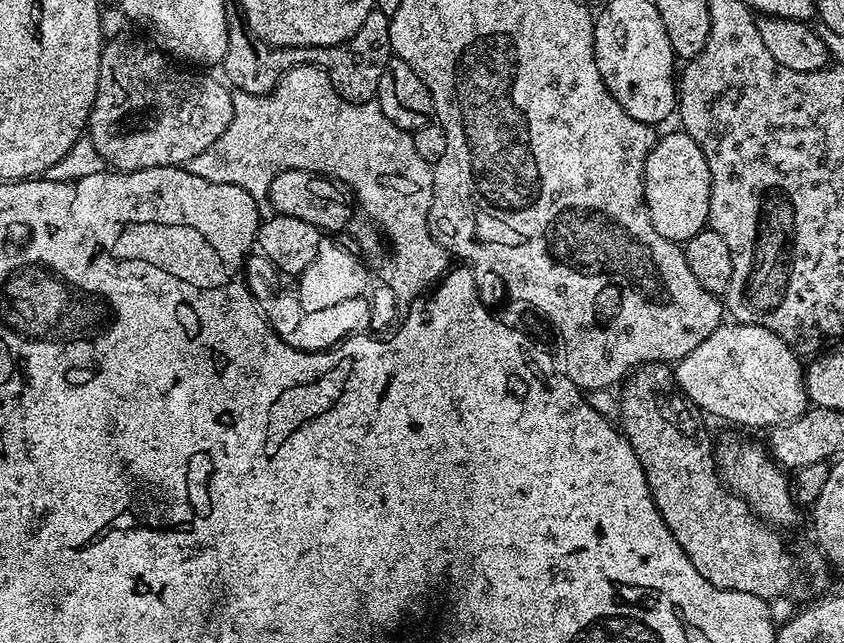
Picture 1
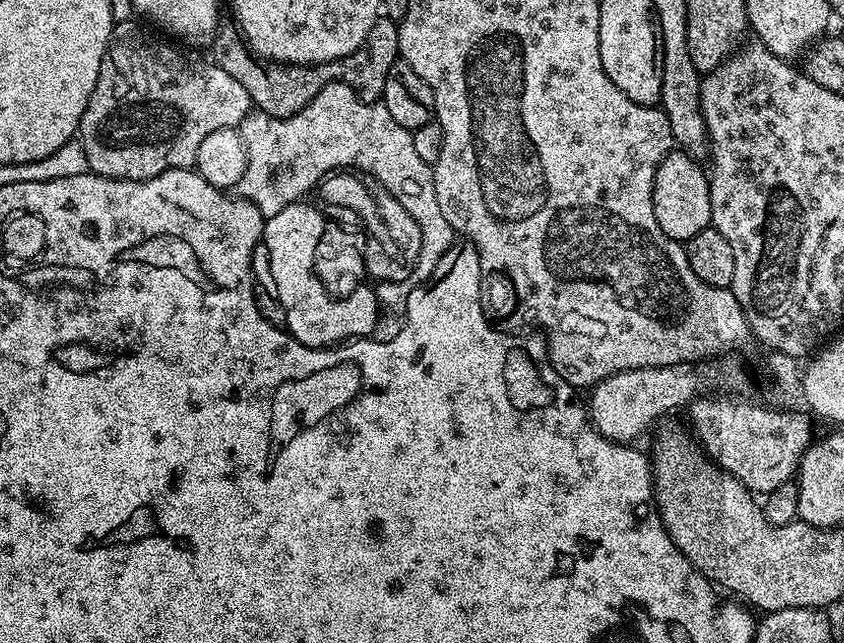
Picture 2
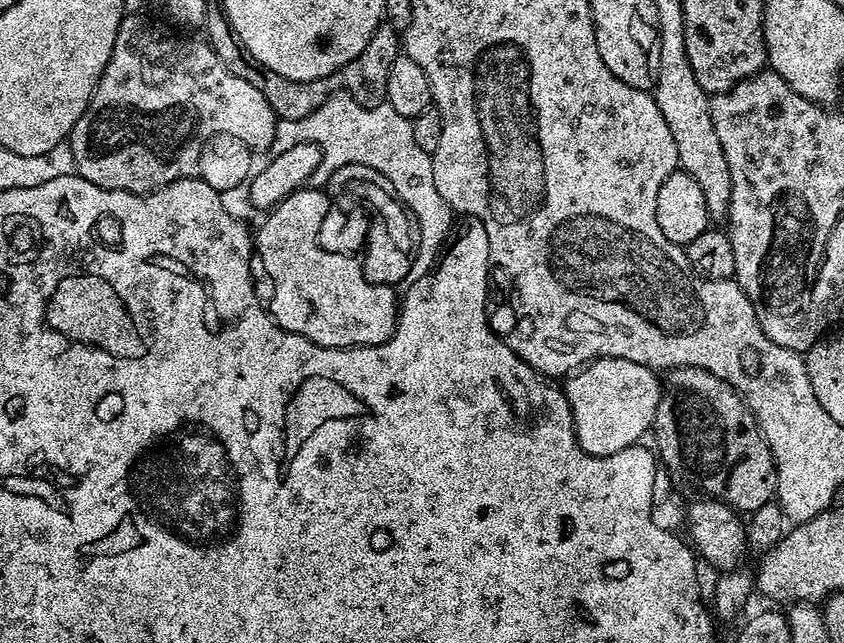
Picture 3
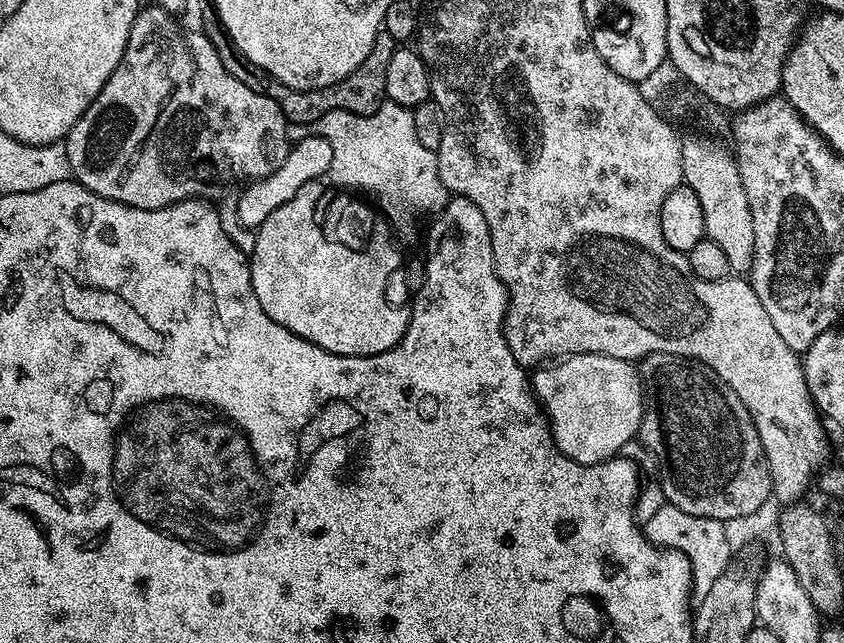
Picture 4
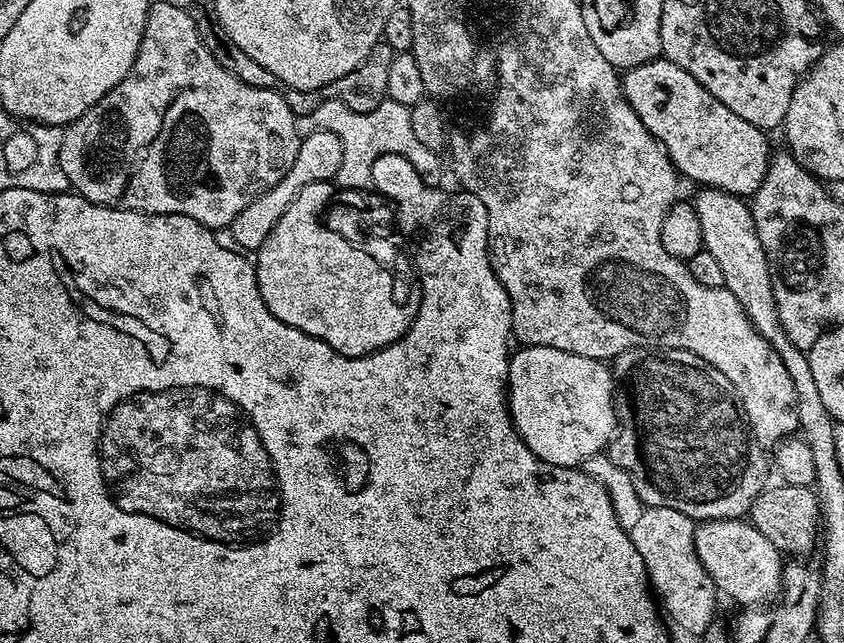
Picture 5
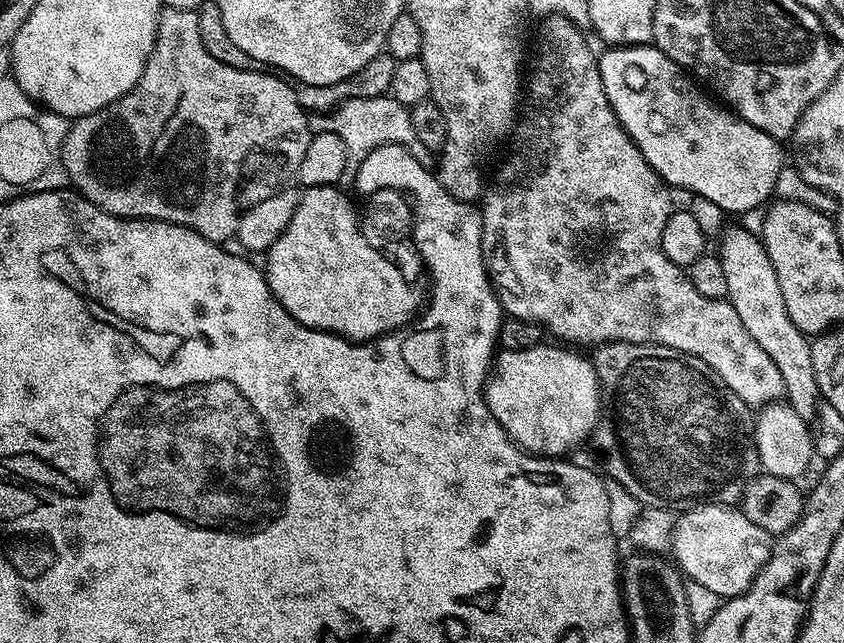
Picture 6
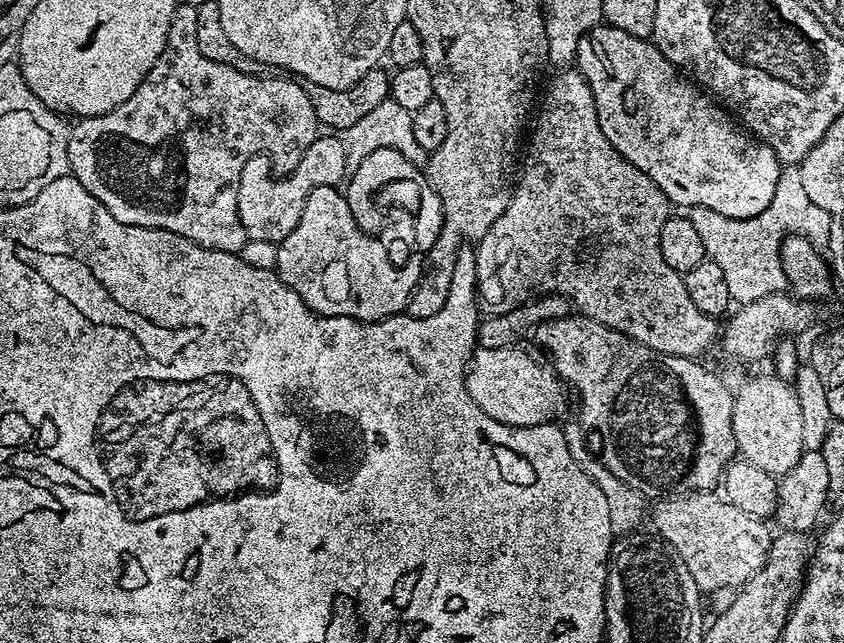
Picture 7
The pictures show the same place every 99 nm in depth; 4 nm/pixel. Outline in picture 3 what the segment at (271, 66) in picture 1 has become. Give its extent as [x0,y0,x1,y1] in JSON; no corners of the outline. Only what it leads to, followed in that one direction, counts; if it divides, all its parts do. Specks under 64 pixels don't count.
[206,22,402,120]

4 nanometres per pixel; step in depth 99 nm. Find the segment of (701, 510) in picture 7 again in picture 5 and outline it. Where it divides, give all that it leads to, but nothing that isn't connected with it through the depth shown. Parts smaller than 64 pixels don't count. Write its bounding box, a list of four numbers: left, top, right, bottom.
[696,519,785,606]

